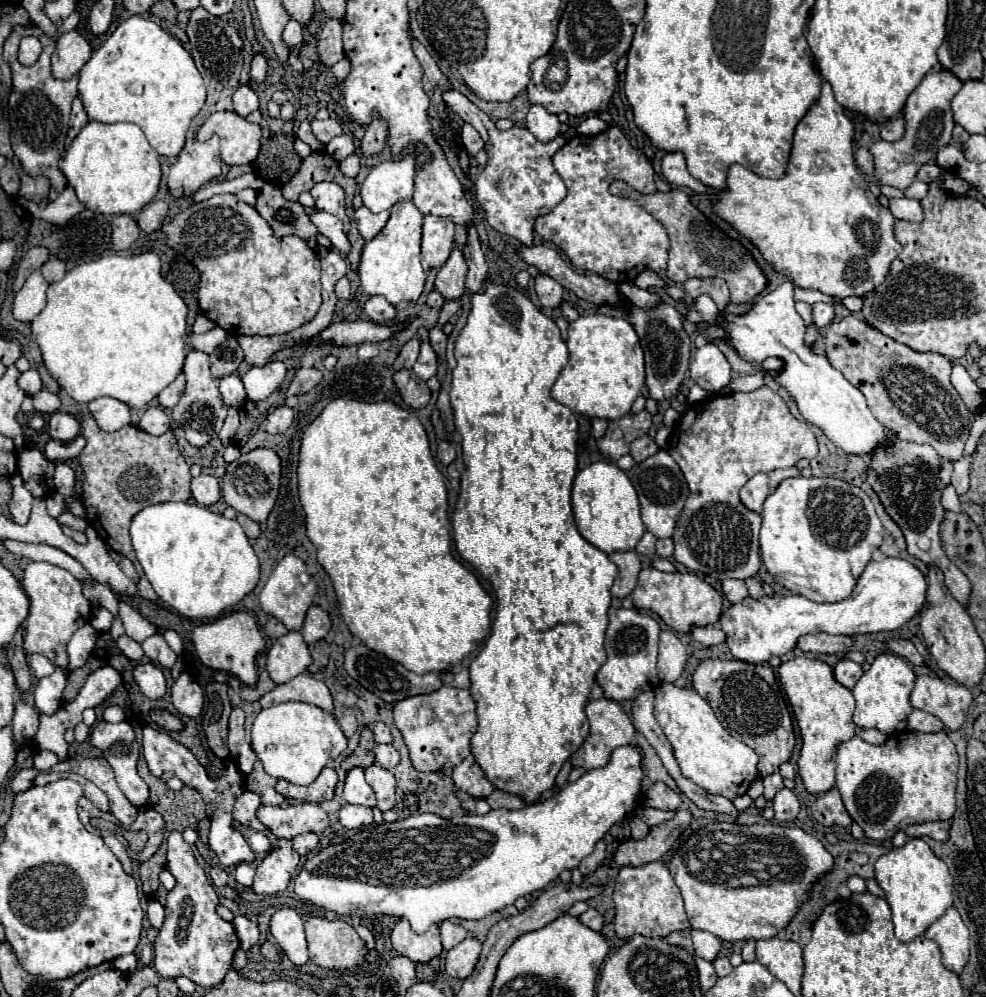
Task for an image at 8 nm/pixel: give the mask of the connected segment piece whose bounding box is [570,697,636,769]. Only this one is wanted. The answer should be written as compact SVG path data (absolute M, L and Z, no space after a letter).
M606 697L596 699L596 701L588 701L588 705L586 705L586 717L588 717L588 723L590 723L590 735L582 743L582 747L570 757L572 767L582 767L582 769L604 767L608 763L608 757L610 757L610 753L612 753L614 747L634 743L636 729L632 725L630 717L620 707L620 703L616 703L612 699L606 699Z

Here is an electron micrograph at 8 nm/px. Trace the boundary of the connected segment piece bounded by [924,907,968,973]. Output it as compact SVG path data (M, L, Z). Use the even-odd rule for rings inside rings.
M950 907L940 919L936 919L924 933L926 939L932 939L942 949L942 963L954 971L962 973L968 961L968 929L960 919L960 913Z

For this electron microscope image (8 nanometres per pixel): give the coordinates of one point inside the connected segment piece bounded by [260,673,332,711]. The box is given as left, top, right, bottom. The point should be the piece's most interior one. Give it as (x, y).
(304, 687)

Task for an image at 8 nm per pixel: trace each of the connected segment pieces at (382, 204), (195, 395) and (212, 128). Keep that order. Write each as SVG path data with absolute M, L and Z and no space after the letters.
M414 151L372 167L360 187L362 201L372 213L380 213L394 203L412 197L416 157L418 153Z
M192 349L186 355L186 363L184 363L184 377L186 377L186 389L178 401L178 405L172 411L174 421L184 429L186 433L186 441L194 447L202 447L206 443L210 443L210 439L214 439L226 419L226 405L222 401L220 389L218 389L218 381L212 379L210 375L210 355L204 351L196 351Z
M214 113L206 119L200 131L208 131L220 137L220 157L226 165L252 163L260 151L260 125L248 123L238 113Z

